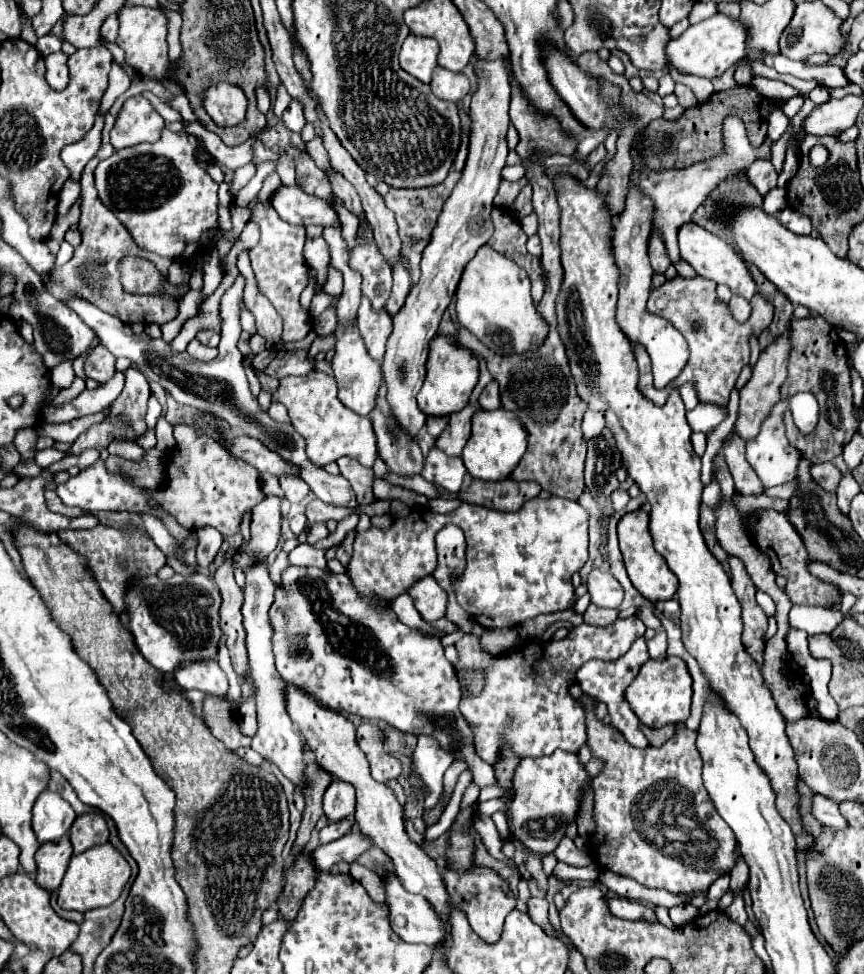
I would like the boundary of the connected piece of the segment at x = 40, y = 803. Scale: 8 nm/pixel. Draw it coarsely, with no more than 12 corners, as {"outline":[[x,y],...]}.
{"outline":[[43,790],[33,806],[39,842],[65,836],[75,812],[57,792]]}

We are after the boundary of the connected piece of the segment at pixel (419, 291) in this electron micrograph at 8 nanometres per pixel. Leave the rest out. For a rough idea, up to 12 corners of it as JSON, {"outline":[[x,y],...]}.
{"outline":[[473,60],[469,154],[393,318],[383,376],[411,438],[429,340],[477,248],[507,158],[511,68]]}

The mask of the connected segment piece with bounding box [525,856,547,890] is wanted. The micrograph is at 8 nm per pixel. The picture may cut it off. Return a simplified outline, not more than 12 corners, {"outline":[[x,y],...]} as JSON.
{"outline":[[529,856],[525,868],[547,890],[547,874],[541,870],[541,860]]}

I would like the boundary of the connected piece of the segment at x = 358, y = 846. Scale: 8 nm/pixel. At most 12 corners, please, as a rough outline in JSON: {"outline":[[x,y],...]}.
{"outline":[[349,832],[317,846],[313,862],[321,872],[371,850],[365,834]]}

